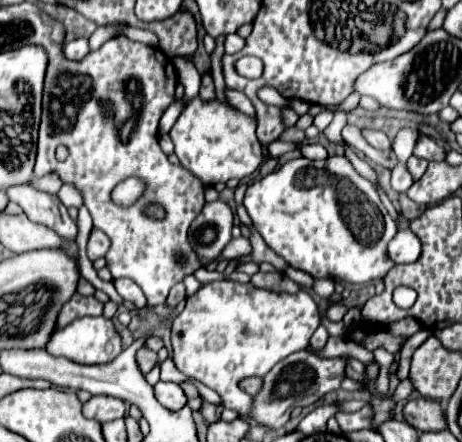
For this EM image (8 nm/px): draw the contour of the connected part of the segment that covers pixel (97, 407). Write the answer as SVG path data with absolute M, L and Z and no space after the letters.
M92 396L82 406L82 414L98 422L110 422L110 420L122 418L124 412L126 412L126 404L114 396Z

